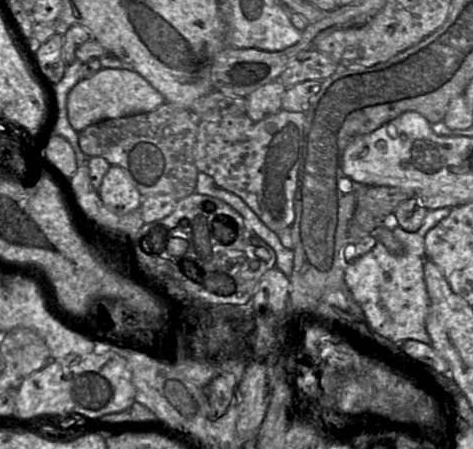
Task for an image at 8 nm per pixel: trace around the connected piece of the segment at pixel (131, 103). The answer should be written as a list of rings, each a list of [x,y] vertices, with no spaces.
[[[103,69],[80,80],[67,97],[67,117],[77,132],[106,119],[150,112],[165,103],[165,98],[132,69]]]

